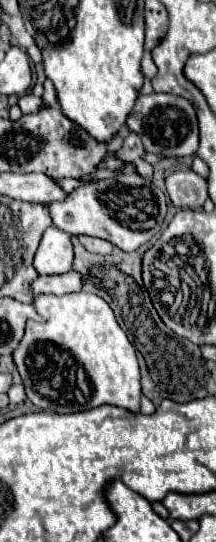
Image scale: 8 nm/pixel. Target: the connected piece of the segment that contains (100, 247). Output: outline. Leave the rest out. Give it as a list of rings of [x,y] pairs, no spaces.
[[[80,236],[80,242],[86,250],[94,252],[94,254],[108,254],[112,252],[112,244],[106,242],[106,240],[100,240],[100,238],[92,238],[92,236]]]

